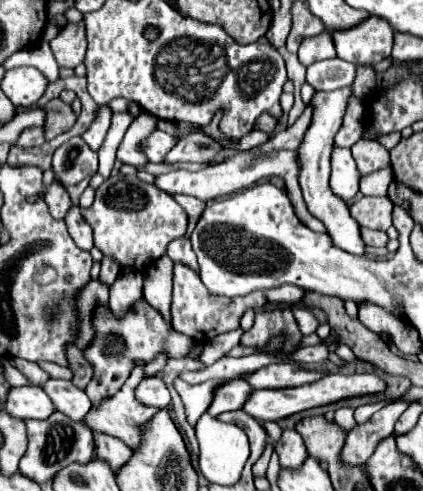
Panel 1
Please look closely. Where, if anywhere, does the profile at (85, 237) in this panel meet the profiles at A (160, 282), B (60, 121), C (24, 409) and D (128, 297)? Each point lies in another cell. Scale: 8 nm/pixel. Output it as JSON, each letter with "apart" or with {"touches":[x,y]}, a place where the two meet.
{"A":"apart","B":"apart","C":"apart","D":"apart"}

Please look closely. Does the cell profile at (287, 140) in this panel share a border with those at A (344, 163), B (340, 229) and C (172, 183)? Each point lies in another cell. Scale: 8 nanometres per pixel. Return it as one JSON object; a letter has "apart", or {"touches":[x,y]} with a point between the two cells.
{"A":"apart","B":{"touches":[309,125]},"C":{"touches":[272,150]}}

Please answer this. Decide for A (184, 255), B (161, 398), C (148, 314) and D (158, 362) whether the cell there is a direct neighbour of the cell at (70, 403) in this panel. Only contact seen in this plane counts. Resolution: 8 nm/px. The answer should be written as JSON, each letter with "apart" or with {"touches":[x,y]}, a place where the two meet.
{"A":"apart","B":"apart","C":{"touches":[88,397]},"D":"apart"}

